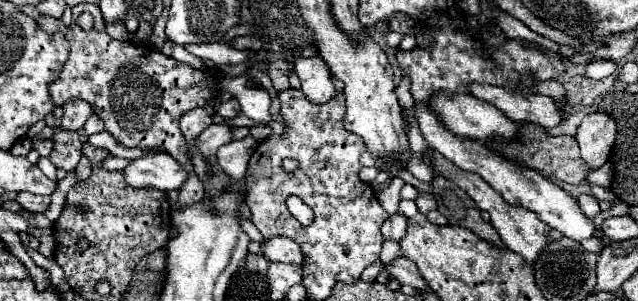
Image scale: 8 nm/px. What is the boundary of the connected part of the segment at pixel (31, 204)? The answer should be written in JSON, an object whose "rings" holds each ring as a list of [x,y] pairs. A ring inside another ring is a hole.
{"rings":[[[20,192],[16,200],[28,212],[44,212],[50,196],[36,196],[36,194],[30,194],[30,192]]]}

